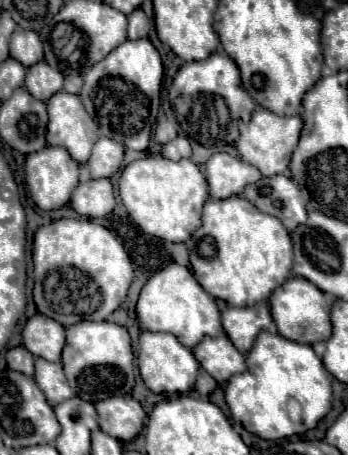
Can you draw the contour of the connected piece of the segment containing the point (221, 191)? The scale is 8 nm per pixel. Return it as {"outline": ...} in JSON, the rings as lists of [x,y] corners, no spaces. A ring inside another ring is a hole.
{"outline":[[[227,152],[213,154],[205,162],[205,178],[209,184],[209,194],[215,200],[227,196],[239,196],[247,184],[261,178],[259,170]]]}

